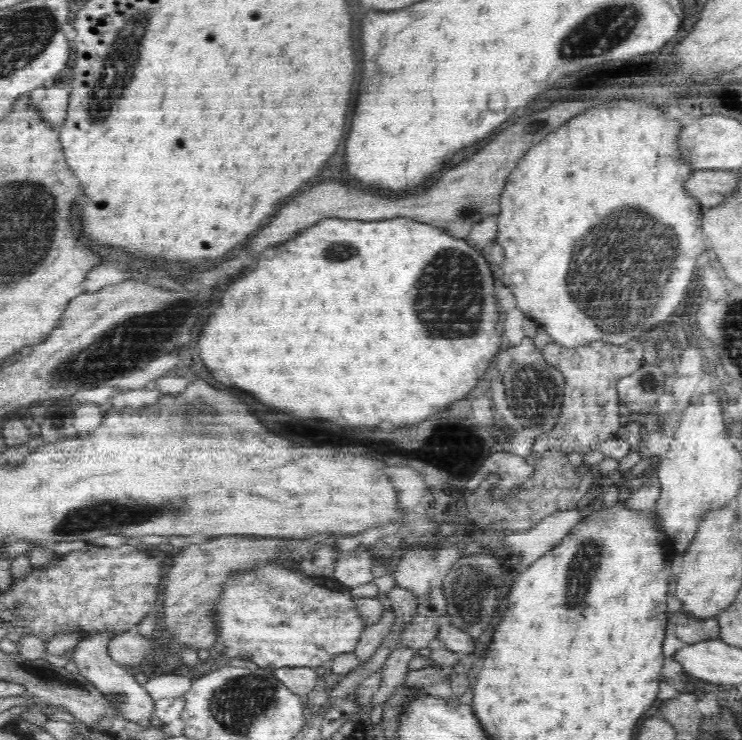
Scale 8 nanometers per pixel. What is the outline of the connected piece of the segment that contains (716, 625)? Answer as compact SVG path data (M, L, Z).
M684 610L669 613L670 622L674 623L672 630L678 639L694 644L698 641L705 641L721 636L721 624L718 622L718 616L696 617L692 613L686 613Z

